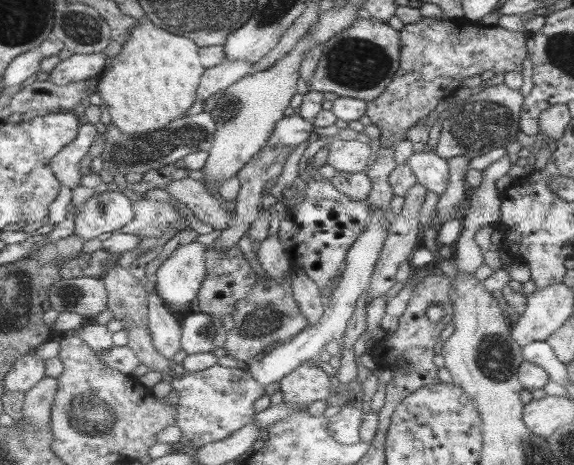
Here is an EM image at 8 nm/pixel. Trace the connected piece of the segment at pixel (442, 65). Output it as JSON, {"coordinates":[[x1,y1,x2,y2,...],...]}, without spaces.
{"coordinates":[[421,18,418,22,404,24,401,34,400,69,383,95,368,103,366,114,381,132,380,146,370,167,365,171,372,180,372,191,368,202,370,207,389,211,395,197,389,177,397,167,394,147,399,140,407,140,405,133,417,126,421,119,428,118,437,109,441,99,453,96,469,77,483,75,485,71,494,74,506,72,521,73,523,61,530,58,527,50,529,33,509,31,499,25,483,24,458,18]]}

